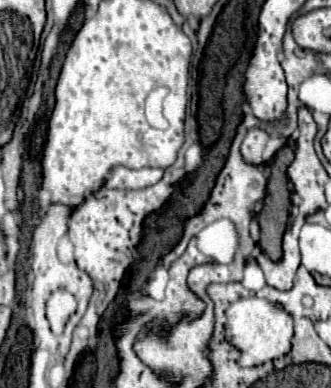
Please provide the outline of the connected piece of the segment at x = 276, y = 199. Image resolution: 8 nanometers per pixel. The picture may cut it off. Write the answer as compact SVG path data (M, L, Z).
M288 145L276 151L268 175L268 187L266 187L266 197L262 201L262 211L258 213L258 225L260 225L258 245L272 261L278 261L282 257L282 235L286 231L288 215L290 215L288 211L290 191L288 191L286 169L292 157L294 151Z

